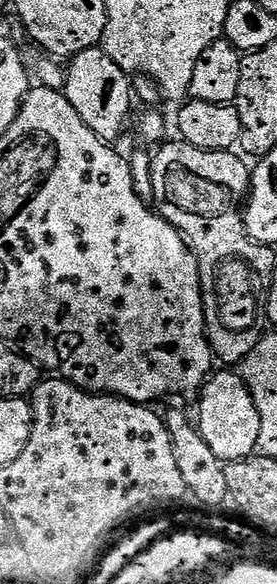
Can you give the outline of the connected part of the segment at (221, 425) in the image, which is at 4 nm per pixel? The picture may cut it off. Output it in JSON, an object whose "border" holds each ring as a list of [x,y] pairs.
{"border":[[[230,368],[220,370],[207,381],[201,391],[202,407],[198,410],[196,425],[208,448],[216,452],[216,456],[223,464],[229,464],[255,457],[260,440],[260,412],[256,412],[252,392],[246,386],[241,373],[234,371],[233,374],[230,371],[233,369]]]}

